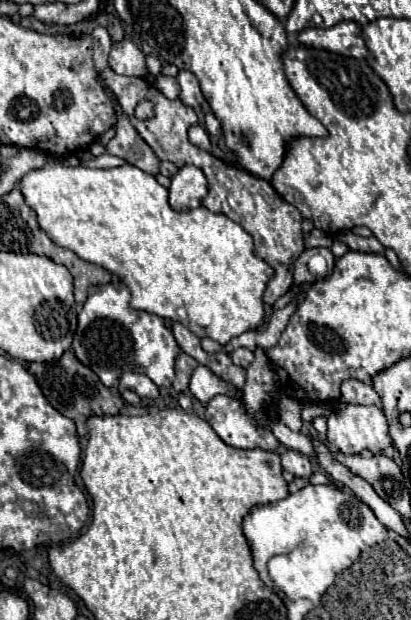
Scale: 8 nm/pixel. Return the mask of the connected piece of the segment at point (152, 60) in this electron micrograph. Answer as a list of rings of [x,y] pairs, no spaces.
[[[150,55],[150,57],[146,57],[146,67],[148,70],[148,75],[146,76],[146,80],[153,84],[154,78],[161,72],[162,64],[158,57],[154,57],[154,55]]]

